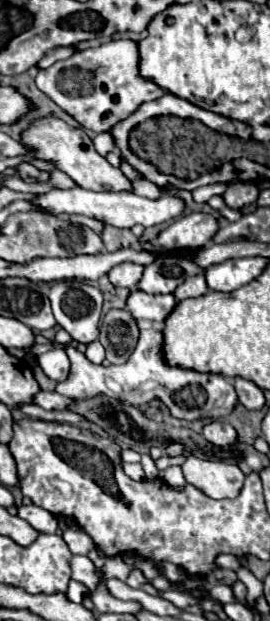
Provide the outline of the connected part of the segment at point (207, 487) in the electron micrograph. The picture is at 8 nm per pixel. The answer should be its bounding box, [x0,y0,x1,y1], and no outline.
[181,455,243,499]

